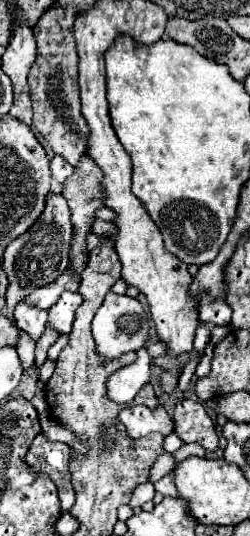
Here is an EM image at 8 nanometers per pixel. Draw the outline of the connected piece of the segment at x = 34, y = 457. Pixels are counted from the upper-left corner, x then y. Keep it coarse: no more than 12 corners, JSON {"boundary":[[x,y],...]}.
{"boundary":[[34,438],[26,464],[58,486],[62,512],[74,504],[70,448]]}

